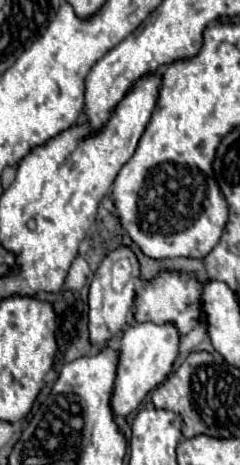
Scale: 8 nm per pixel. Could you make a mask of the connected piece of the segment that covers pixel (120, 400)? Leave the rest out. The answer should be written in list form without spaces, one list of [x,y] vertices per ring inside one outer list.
[[[134,324],[128,330],[124,330],[118,346],[118,370],[110,400],[114,416],[130,416],[146,398],[146,394],[166,380],[178,356],[178,342],[180,338],[172,324]]]

